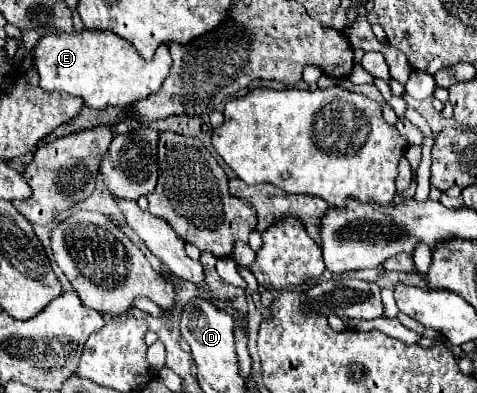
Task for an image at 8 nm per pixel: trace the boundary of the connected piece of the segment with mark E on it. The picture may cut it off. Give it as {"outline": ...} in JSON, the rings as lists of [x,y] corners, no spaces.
{"outline":[[[73,31],[45,35],[33,47],[35,67],[39,71],[39,85],[45,91],[63,91],[73,97],[81,97],[83,105],[103,107],[125,107],[133,101],[147,99],[159,91],[161,83],[169,75],[171,57],[167,45],[161,45],[151,61],[145,61],[133,45],[115,33],[105,31]]]}

